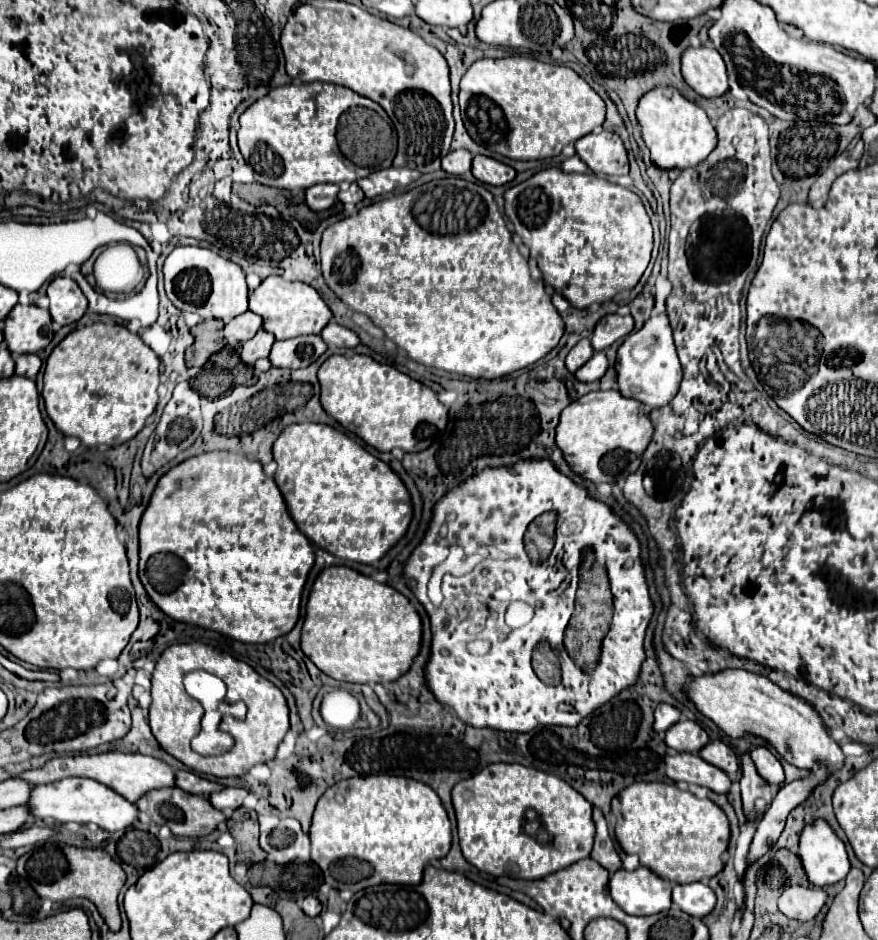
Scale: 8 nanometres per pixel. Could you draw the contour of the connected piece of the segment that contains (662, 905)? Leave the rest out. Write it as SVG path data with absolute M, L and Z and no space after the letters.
M639 866L637 870L617 870L609 880L609 890L613 900L627 914L649 916L665 912L671 908L671 888L673 884L653 870Z

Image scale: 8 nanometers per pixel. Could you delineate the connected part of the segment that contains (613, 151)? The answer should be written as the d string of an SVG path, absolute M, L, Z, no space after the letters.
M591 132L575 142L577 156L595 172L619 176L629 172L627 150L621 138L613 132Z

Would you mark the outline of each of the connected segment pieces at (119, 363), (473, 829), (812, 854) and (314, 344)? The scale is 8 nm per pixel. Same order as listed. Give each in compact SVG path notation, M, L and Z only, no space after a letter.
M91 324L71 332L63 342L55 346L45 364L43 374L43 398L49 418L65 434L79 438L83 446L119 446L135 438L145 420L157 406L157 388L161 384L157 354L133 332L119 324Z
M489 764L479 774L461 780L453 788L453 806L465 860L493 876L507 874L523 880L537 880L587 858L593 848L593 806L561 778L535 768L525 768L521 764Z
M815 820L803 828L799 842L799 856L809 882L815 886L835 884L841 878L845 878L851 868L845 844L823 820Z
M297 336L283 342L275 342L269 354L269 360L277 368L305 368L313 364L323 352L327 344L321 336Z

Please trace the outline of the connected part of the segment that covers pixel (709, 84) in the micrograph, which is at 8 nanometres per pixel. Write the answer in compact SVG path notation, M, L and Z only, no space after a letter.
M687 48L681 58L681 74L685 82L701 96L713 98L727 92L727 70L715 48Z

